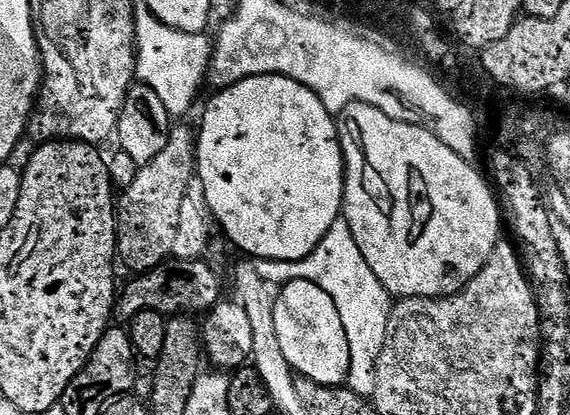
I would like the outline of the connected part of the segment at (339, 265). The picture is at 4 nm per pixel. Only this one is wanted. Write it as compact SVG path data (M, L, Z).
M342 217L336 219L326 237L322 237L320 244L305 259L296 259L292 263L257 259L255 264L262 281L269 285L313 283L330 293L334 305L338 305L338 313L346 329L346 341L350 341L350 373L346 386L358 395L371 397L376 388L376 362L386 345L394 299L382 281L374 277L374 269L366 265L366 257L362 257L362 249L358 249L358 241L354 241L348 222Z

